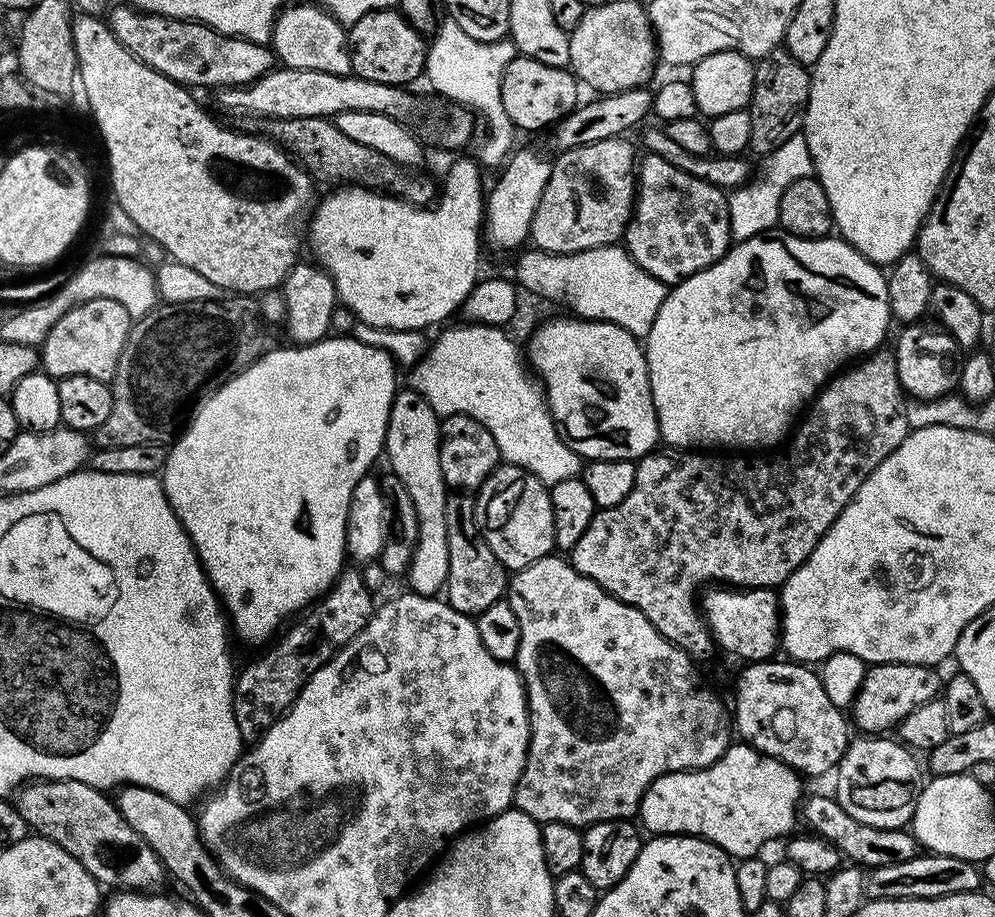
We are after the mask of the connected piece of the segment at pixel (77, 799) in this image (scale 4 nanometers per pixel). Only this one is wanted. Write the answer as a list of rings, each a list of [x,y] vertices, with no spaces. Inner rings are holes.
[[[33,780],[25,783],[15,793],[14,803],[18,814],[28,823],[29,829],[37,836],[45,836],[50,842],[62,846],[66,854],[78,858],[97,884],[108,890],[156,890],[166,880],[164,863],[158,854],[122,818],[116,808],[115,799],[107,791],[90,786],[86,782],[73,780]]]

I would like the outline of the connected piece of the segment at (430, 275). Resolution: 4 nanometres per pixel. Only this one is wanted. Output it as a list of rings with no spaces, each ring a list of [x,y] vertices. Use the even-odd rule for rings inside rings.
[[[464,156],[457,162],[456,168],[448,172],[448,177],[442,184],[442,195],[435,206],[417,206],[409,204],[406,200],[387,195],[383,192],[374,192],[371,188],[358,188],[355,186],[336,186],[324,201],[315,205],[311,213],[312,221],[308,224],[308,236],[306,232],[306,244],[312,247],[311,259],[319,267],[328,273],[328,277],[334,282],[336,295],[343,307],[349,308],[356,315],[357,321],[369,324],[375,328],[393,328],[394,330],[428,330],[431,324],[443,325],[447,316],[452,316],[461,311],[464,300],[471,294],[480,275],[480,240],[482,244],[482,215],[486,203],[486,184],[480,181],[481,165],[471,156]]]

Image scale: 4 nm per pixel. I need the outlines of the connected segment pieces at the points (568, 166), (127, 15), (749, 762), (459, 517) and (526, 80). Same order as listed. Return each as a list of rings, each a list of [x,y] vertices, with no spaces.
[[[627,139],[590,142],[555,157],[550,182],[542,190],[542,202],[538,202],[530,233],[531,243],[536,243],[533,245],[539,251],[581,252],[605,248],[623,237],[638,203],[638,176],[634,171],[638,156],[624,140]]]
[[[124,2],[106,16],[106,23],[118,42],[130,50],[130,54],[181,86],[211,90],[242,88],[246,84],[253,84],[274,67],[274,53],[268,44],[255,44],[241,36],[215,32],[197,20],[169,20],[167,16],[141,12],[131,3]]]
[[[736,742],[709,768],[667,772],[655,780],[642,798],[638,820],[648,834],[699,836],[733,858],[755,857],[767,840],[787,837],[798,824],[800,783],[800,773],[786,762]]]
[[[449,495],[446,502],[446,546],[450,546],[450,570],[446,585],[446,599],[450,607],[475,618],[482,610],[494,606],[494,602],[505,599],[510,572],[502,562],[498,562],[494,550],[490,550],[476,518],[476,501],[471,495]]]
[[[517,54],[502,74],[502,104],[515,127],[528,132],[539,128],[551,129],[577,107],[576,86],[578,80],[568,68],[546,66],[546,62],[534,62],[534,58]]]

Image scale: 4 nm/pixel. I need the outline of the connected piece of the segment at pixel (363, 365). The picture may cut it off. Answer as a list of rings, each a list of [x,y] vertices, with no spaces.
[[[332,334],[319,340],[317,344],[301,344],[296,351],[300,352],[291,352],[288,348],[265,351],[250,367],[242,369],[236,376],[231,376],[217,392],[204,397],[199,407],[191,413],[178,439],[168,448],[162,473],[166,498],[174,514],[182,522],[186,534],[191,538],[200,564],[222,601],[231,631],[235,635],[237,632],[246,643],[260,644],[259,646],[267,645],[293,617],[317,603],[344,571],[350,498],[354,494],[356,483],[373,471],[372,463],[376,459],[381,459],[390,406],[398,391],[398,365],[392,355],[380,347],[367,347],[351,335]]]

